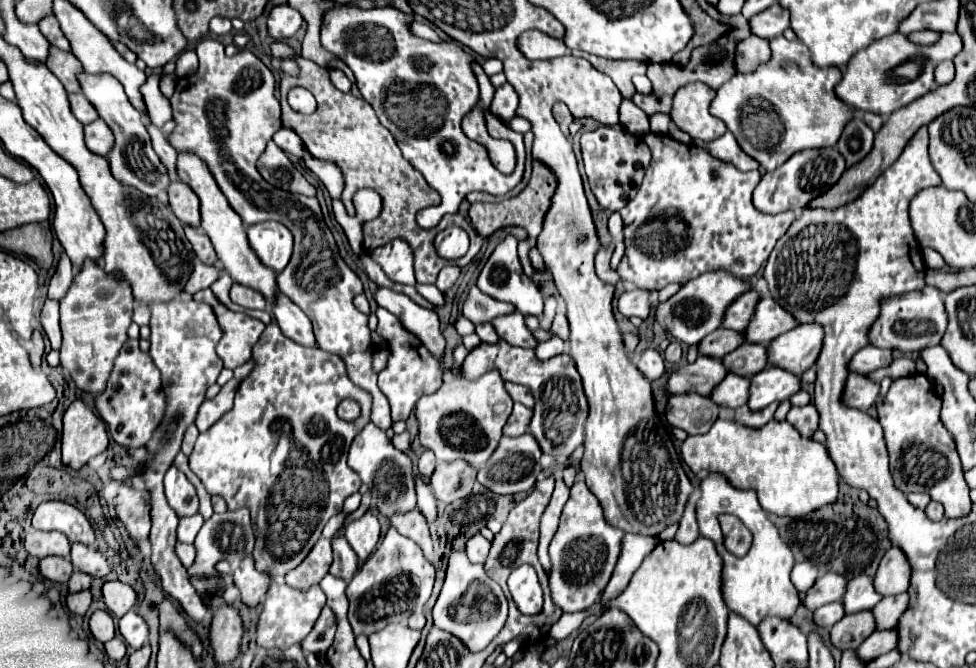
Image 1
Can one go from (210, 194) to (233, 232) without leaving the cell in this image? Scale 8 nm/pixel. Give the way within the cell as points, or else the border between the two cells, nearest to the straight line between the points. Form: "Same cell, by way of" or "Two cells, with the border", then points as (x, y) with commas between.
Same cell, by way of (220, 215)

